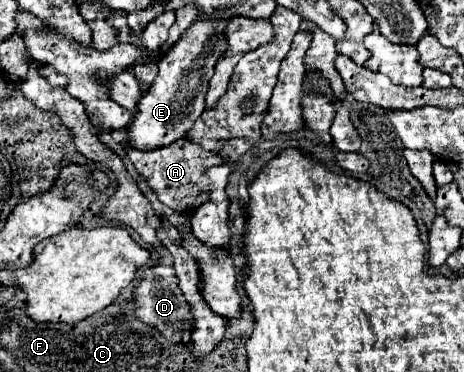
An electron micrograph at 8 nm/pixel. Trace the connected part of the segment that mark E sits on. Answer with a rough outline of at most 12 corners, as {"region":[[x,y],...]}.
{"region":[[199,16],[159,60],[129,124],[131,148],[187,138],[219,56],[223,20]]}

